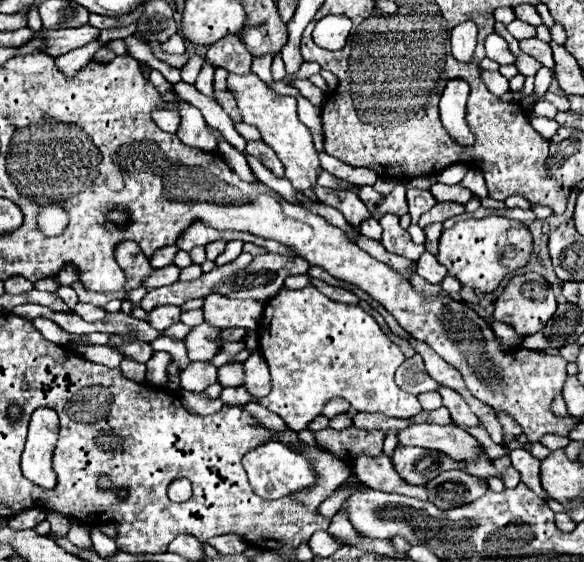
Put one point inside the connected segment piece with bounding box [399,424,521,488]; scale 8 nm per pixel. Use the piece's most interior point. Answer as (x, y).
(451, 440)

